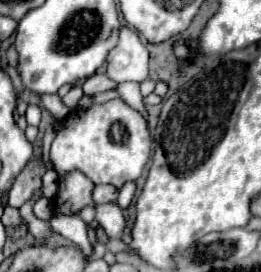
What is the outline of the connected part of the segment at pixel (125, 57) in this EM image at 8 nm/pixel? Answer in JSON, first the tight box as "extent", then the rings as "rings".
{"extent":[108,27,150,83],"rings":[[[120,27],[116,47],[108,53],[108,77],[116,83],[122,81],[144,81],[148,79],[150,53],[140,41],[138,33],[128,27]]]}

